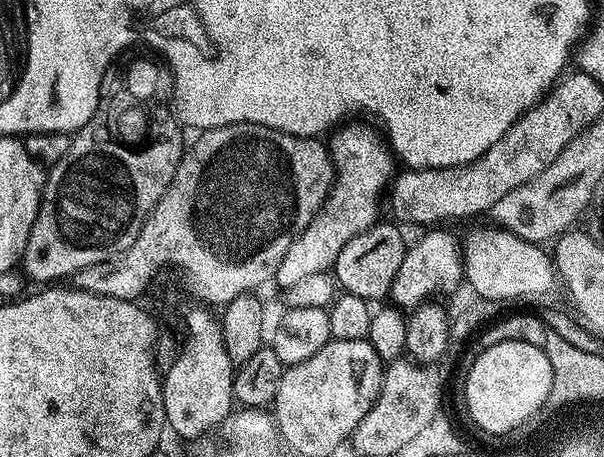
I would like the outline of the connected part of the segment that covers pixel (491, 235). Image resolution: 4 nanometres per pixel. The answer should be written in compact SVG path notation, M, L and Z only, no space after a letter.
M488 225L485 231L476 231L466 239L466 250L463 252L464 273L467 286L472 286L473 296L484 301L492 299L528 299L531 295L544 295L558 283L558 274L553 266L553 256L539 243L531 243L514 233Z

